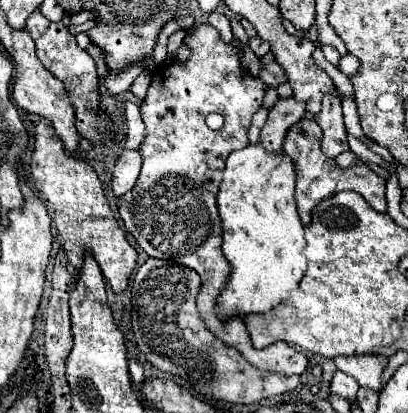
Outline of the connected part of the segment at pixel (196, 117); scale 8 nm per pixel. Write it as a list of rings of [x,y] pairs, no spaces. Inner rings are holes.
[[[198,25],[192,33],[186,37],[188,47],[192,49],[192,55],[184,63],[164,63],[154,69],[152,83],[148,87],[148,95],[140,107],[144,123],[146,123],[146,137],[140,145],[140,155],[142,155],[142,171],[140,177],[134,185],[132,191],[128,191],[124,197],[118,199],[118,213],[120,219],[126,227],[126,231],[136,239],[140,249],[148,257],[156,259],[170,259],[170,261],[180,261],[182,265],[194,269],[200,279],[202,287],[198,293],[198,311],[214,337],[236,349],[240,355],[246,357],[252,365],[264,371],[274,371],[274,373],[284,373],[284,375],[302,375],[306,371],[306,355],[296,351],[284,341],[272,343],[270,349],[254,349],[250,335],[242,323],[242,319],[230,317],[230,319],[220,319],[218,315],[218,295],[226,287],[228,275],[232,271],[232,265],[224,261],[222,253],[222,221],[216,205],[216,195],[218,187],[222,181],[222,171],[226,165],[226,157],[230,151],[242,149],[248,143],[248,127],[252,121],[252,115],[258,111],[262,105],[262,97],[266,91],[266,85],[256,77],[256,79],[244,79],[244,69],[240,65],[240,51],[222,41],[220,33],[212,25]],[[208,113],[220,113],[224,117],[224,127],[218,131],[212,131],[204,119]]]

